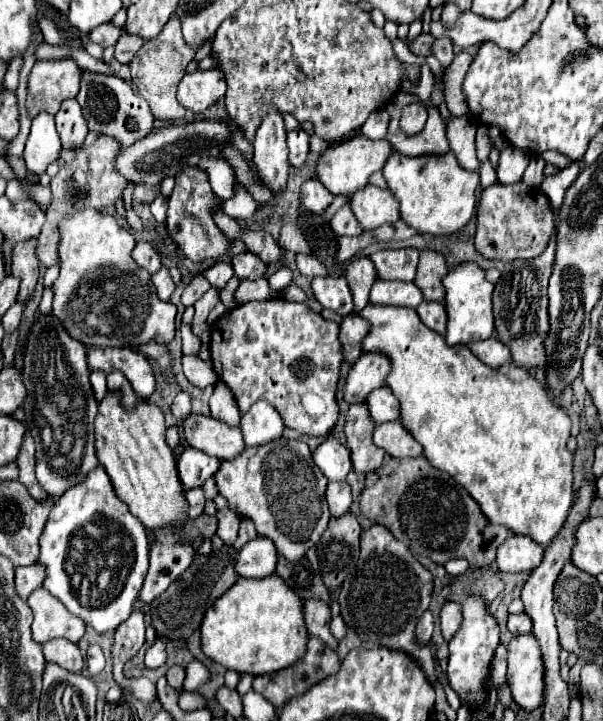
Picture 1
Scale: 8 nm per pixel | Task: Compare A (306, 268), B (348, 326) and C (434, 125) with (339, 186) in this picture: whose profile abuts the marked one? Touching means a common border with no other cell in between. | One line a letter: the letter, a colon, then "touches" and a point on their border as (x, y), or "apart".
A: apart
B: apart
C: touches (389, 143)

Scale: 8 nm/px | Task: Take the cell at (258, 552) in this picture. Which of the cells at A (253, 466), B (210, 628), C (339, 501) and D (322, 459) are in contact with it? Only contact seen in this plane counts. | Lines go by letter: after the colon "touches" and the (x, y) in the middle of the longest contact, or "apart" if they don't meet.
A: touches (271, 541)
B: touches (258, 577)
C: apart
D: apart

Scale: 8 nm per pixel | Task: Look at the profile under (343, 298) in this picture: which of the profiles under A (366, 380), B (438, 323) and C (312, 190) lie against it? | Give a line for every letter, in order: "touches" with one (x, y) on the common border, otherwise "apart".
A: apart
B: apart
C: apart

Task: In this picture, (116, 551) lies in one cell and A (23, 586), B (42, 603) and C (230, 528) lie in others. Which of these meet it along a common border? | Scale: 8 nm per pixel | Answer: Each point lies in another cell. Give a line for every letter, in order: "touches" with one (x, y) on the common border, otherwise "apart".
A: touches (45, 572)
B: touches (64, 605)
C: apart

